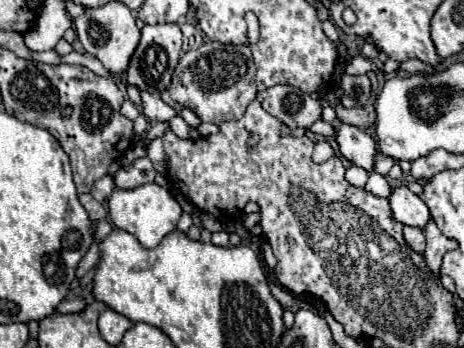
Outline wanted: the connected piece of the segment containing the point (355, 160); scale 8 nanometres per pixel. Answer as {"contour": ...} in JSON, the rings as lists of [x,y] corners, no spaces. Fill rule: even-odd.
{"contour":[[[339,126],[337,128],[337,144],[341,154],[355,166],[373,172],[375,156],[377,156],[377,142],[371,134],[365,130],[359,130],[357,126]]]}

